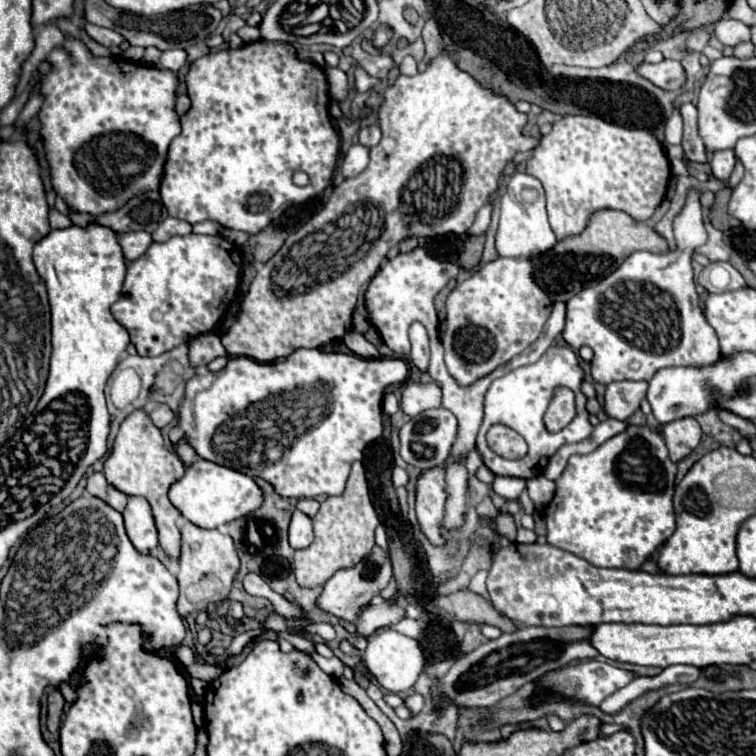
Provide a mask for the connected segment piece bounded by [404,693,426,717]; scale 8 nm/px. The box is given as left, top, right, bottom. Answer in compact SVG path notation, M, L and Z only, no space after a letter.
M417 693L404 699L404 703L408 706L408 708L412 712L412 717L420 712L425 702L426 702L426 698L424 698L422 695Z

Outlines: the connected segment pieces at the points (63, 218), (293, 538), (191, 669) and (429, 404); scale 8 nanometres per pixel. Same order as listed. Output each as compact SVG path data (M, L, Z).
M50 210L50 227L51 229L63 229L72 225L72 222L66 214L60 214L58 210Z
M296 510L292 514L292 522L290 522L290 546L294 550L302 550L308 548L312 544L312 520L302 514L300 510Z
M190 664L190 666L184 666L184 672L188 678L200 678L204 682L214 682L220 674L222 674L222 668L216 666L216 664Z
M408 382L402 386L400 408L408 416L416 416L428 408L438 408L442 402L442 392L434 382Z

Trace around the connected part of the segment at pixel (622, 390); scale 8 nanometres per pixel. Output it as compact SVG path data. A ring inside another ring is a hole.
M620 380L620 382L610 382L606 388L606 414L616 420L628 420L638 408L642 398L646 396L648 382L640 380Z

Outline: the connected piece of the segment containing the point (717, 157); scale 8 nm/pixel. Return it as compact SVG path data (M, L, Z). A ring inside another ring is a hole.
M720 150L720 152L714 152L712 160L710 160L710 168L712 168L712 174L718 178L718 180L726 180L730 176L730 172L734 170L734 164L736 164L736 156L732 150Z

